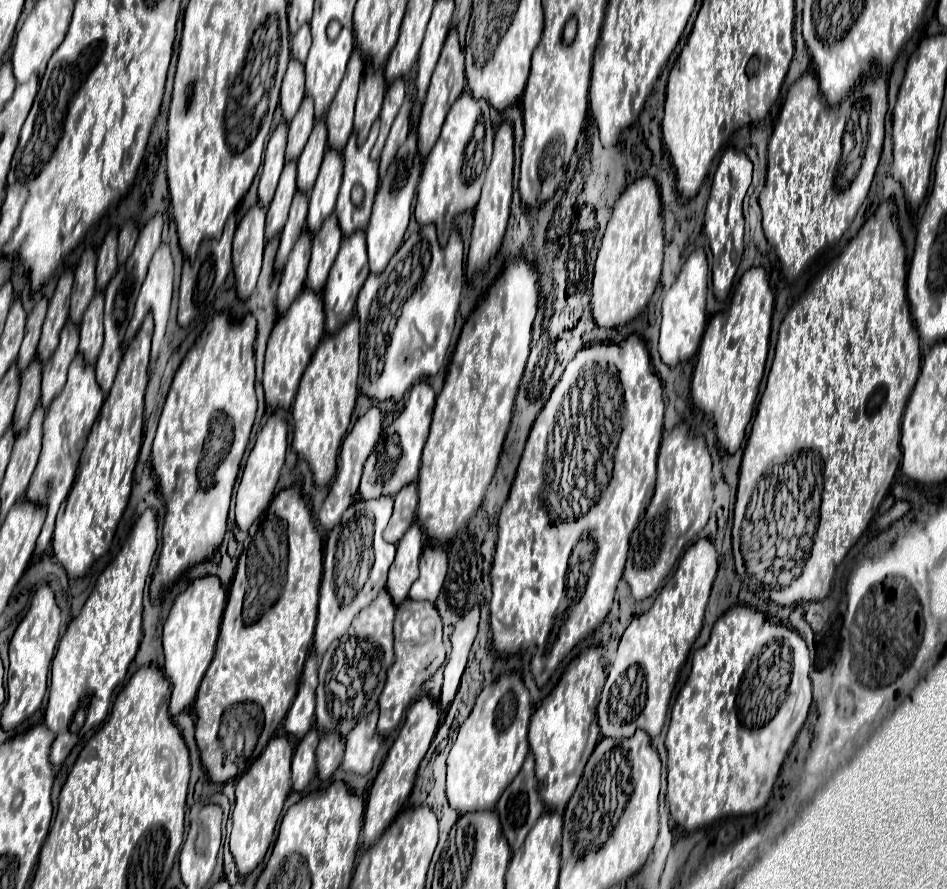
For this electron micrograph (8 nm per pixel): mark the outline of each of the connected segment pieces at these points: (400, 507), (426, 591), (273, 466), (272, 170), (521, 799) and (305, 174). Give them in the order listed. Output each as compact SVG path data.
M409 484L395 496L395 510L385 530L385 540L389 540L391 544L397 544L401 540L401 536L415 520L415 508L417 508L417 486Z
M439 546L425 548L419 564L419 578L413 582L409 596L413 600L429 600L435 602L447 574L447 551Z
M277 412L267 420L263 430L257 434L257 442L255 442L247 462L245 462L243 478L241 478L241 484L237 488L235 516L237 516L237 526L243 532L247 532L251 528L251 524L269 508L277 480L279 480L279 472L281 472L283 462L285 462L285 450L287 450L287 422Z
M281 122L275 132L271 134L271 140L265 150L261 180L259 180L259 204L267 208L273 200L283 164L285 164L285 142L287 142L287 124Z
M527 754L521 772L507 786L497 802L497 814L511 850L519 850L525 836L543 812L543 802L539 798L533 756Z
M319 120L315 122L309 142L297 162L297 188L301 192L311 192L317 180L325 150L327 150L327 126L325 126L325 120Z

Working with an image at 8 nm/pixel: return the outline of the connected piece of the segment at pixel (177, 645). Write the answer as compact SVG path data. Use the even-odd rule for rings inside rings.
M217 576L197 578L185 592L181 592L165 620L163 644L165 644L165 676L171 682L171 704L173 716L193 706L201 678L215 656L215 644L223 610L227 604L227 590L221 586Z

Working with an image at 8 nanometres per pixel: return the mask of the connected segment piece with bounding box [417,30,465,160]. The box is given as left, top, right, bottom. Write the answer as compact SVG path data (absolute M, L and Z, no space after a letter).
M451 30L447 40L445 40L445 46L443 46L441 58L437 62L437 68L433 72L431 86L429 86L429 92L427 92L427 98L425 98L425 104L423 104L423 112L421 112L421 118L419 118L419 126L417 126L419 154L421 154L423 160L429 156L433 144L437 142L437 136L441 132L441 126L445 122L445 116L447 116L449 108L453 106L453 102L463 92L463 86L465 86L465 66L463 66L463 60L465 60L465 56L463 56L463 50L461 50L459 40L457 40L457 30Z

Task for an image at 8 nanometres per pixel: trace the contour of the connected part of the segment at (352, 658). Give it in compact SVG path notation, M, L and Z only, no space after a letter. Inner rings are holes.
M387 590L363 608L347 634L337 638L323 656L319 666L319 686L317 686L317 728L327 732L337 732L347 736L357 720L377 708L379 694L385 686L385 676L389 664L393 664L393 618L395 606ZM337 682L345 688L337 688Z

